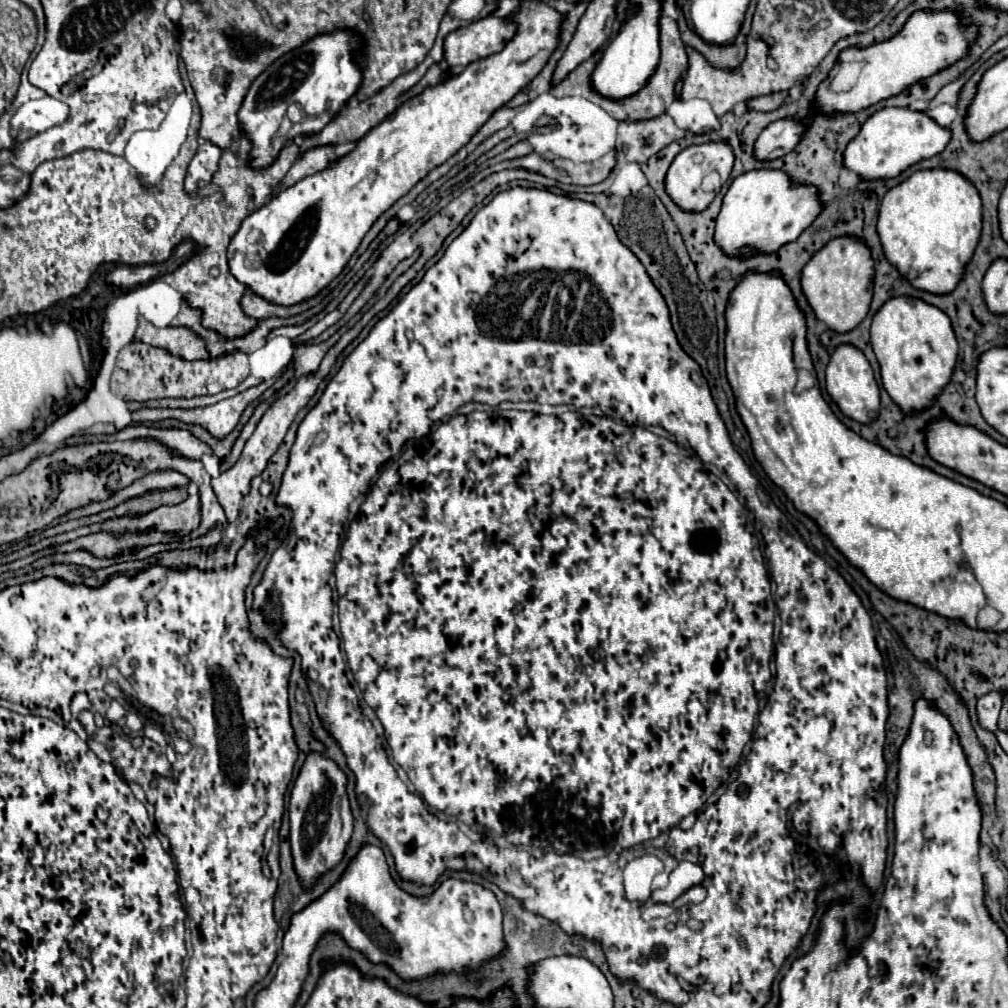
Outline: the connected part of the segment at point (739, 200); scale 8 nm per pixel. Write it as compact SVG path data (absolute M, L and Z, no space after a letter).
M752 170L740 174L728 188L722 202L722 210L716 218L714 238L716 244L730 256L750 256L754 252L776 252L780 246L796 240L800 232L804 232L820 216L820 210L824 210L824 204L820 200L820 190L816 190L816 186L796 184L782 170Z

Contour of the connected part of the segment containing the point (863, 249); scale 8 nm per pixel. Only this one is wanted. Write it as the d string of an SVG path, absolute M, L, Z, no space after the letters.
M832 238L824 250L818 250L802 272L802 290L816 312L816 318L834 332L848 332L856 328L872 300L874 262L868 246L860 238Z

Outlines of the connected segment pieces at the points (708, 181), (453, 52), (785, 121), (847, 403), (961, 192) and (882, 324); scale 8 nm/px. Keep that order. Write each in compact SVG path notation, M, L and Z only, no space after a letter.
M706 142L700 146L688 146L674 158L666 174L666 192L682 210L700 212L720 192L722 184L728 180L732 172L732 166L734 166L734 154L728 142Z
M486 16L446 36L444 60L448 66L468 66L480 58L500 52L514 32L516 24L512 20Z
M780 118L772 122L756 140L754 156L760 160L774 160L792 152L806 128L808 126L804 126L804 122L796 122L796 118Z
M840 344L826 366L826 388L832 400L838 404L838 408L852 420L870 424L880 410L880 390L874 380L874 372L862 350L856 350L852 344Z
M918 170L882 200L878 234L884 254L916 288L948 294L956 288L982 232L982 202L976 186L956 170Z
M890 298L872 320L870 342L880 364L882 384L904 412L928 408L934 396L950 382L958 344L948 314L944 314L938 306L928 306L928 302L920 298Z

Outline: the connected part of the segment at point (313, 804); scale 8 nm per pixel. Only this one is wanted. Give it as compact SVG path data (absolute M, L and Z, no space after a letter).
M310 752L290 792L290 844L294 856L294 868L304 882L312 886L316 876L336 866L344 854L344 848L352 834L352 812L346 794L346 774L320 752Z

